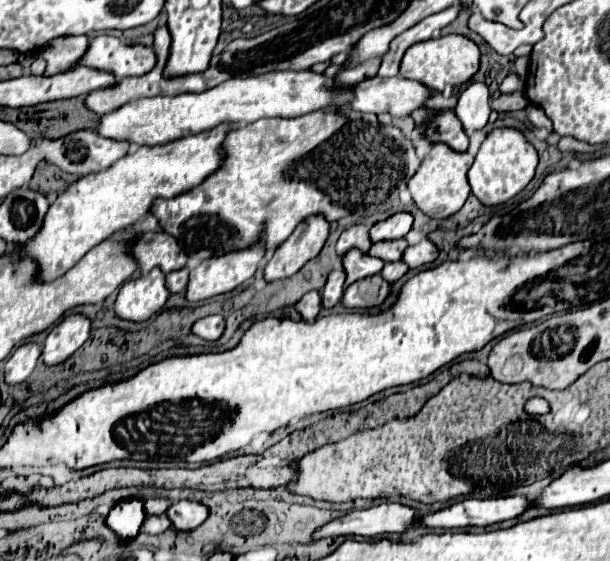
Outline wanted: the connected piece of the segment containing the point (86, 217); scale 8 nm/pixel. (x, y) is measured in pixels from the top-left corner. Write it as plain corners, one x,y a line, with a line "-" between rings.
220,123
214,129
188,135
164,145
144,145
136,153
116,161
110,169
86,175
66,187
66,191
60,193
50,205
38,237
22,245
40,265
38,281
52,281
60,277
62,273
72,269
92,247
140,221
144,215
150,213
154,199
170,199
182,195
200,185
214,171
218,171
226,159
222,143
230,129
232,123

